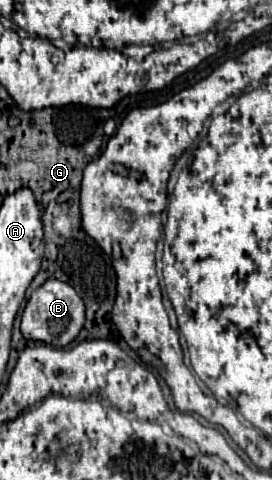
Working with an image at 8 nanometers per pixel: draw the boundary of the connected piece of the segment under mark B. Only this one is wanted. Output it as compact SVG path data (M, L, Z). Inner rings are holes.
M48 279L28 299L28 305L26 305L24 315L22 315L20 329L22 329L22 335L26 339L44 341L44 343L54 345L54 347L66 347L80 333L80 329L84 325L84 319L86 319L84 311L86 311L84 309L84 301L74 291L74 287L70 287L68 283L64 283L60 279Z

